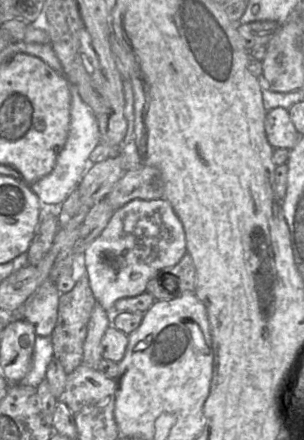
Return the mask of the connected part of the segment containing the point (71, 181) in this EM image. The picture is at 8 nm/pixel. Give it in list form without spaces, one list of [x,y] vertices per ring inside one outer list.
[[[69,83],[70,92],[70,125],[64,147],[57,157],[53,170],[37,182],[30,185],[42,205],[61,205],[62,202],[78,187],[84,170],[88,166],[88,158],[100,143],[100,132],[91,109],[81,99],[78,88]]]

